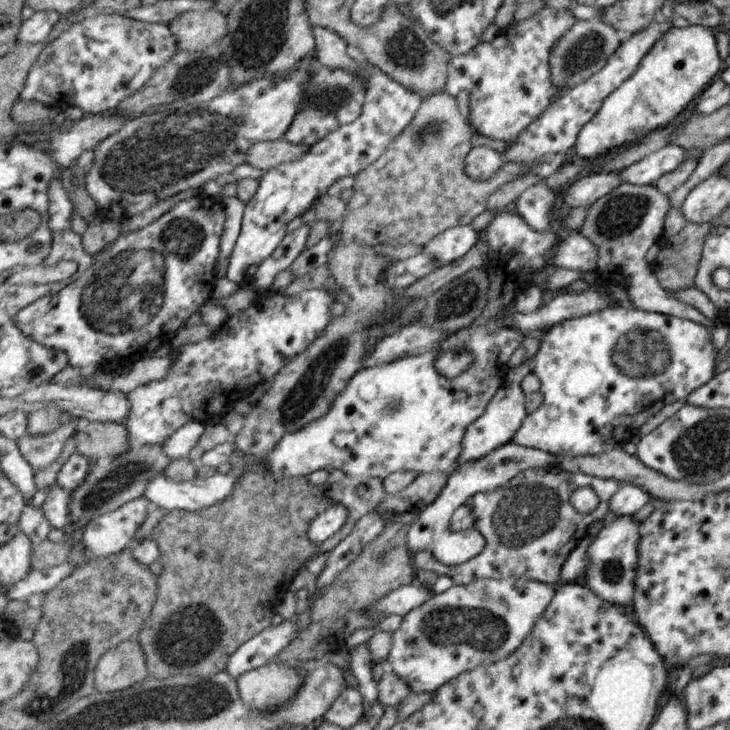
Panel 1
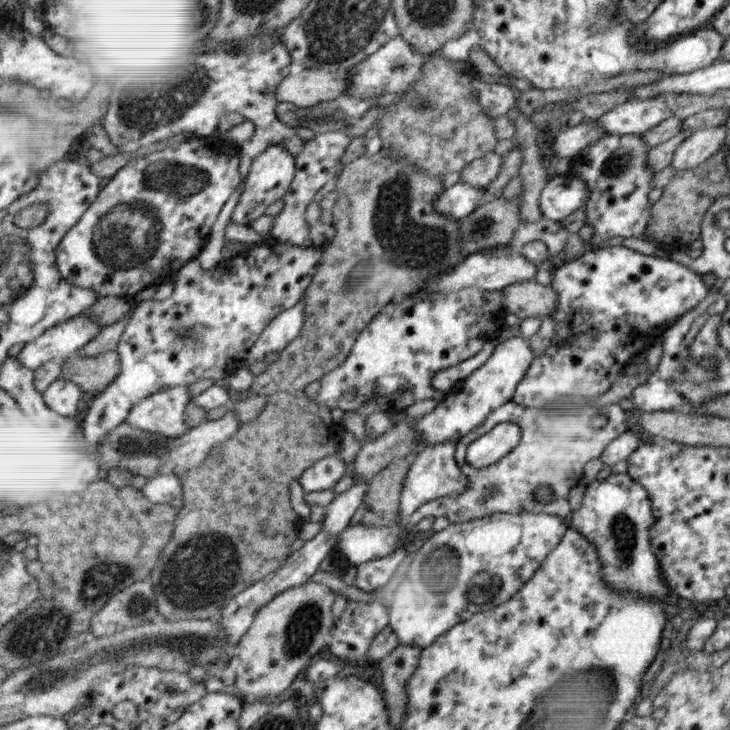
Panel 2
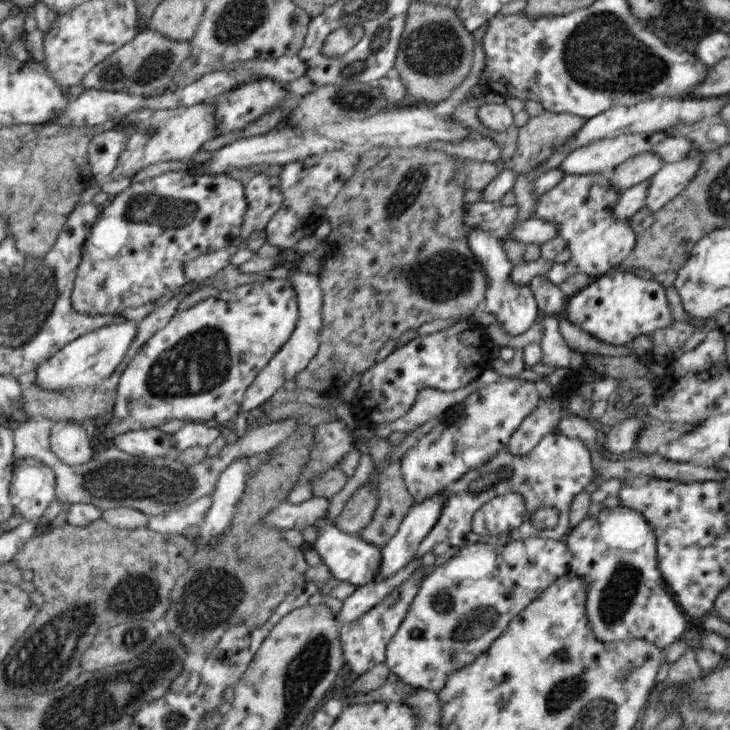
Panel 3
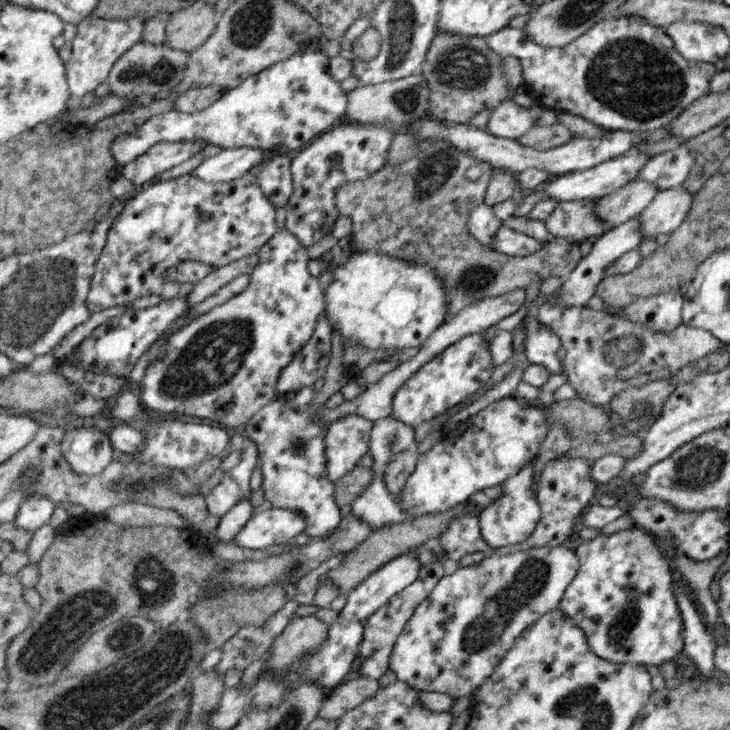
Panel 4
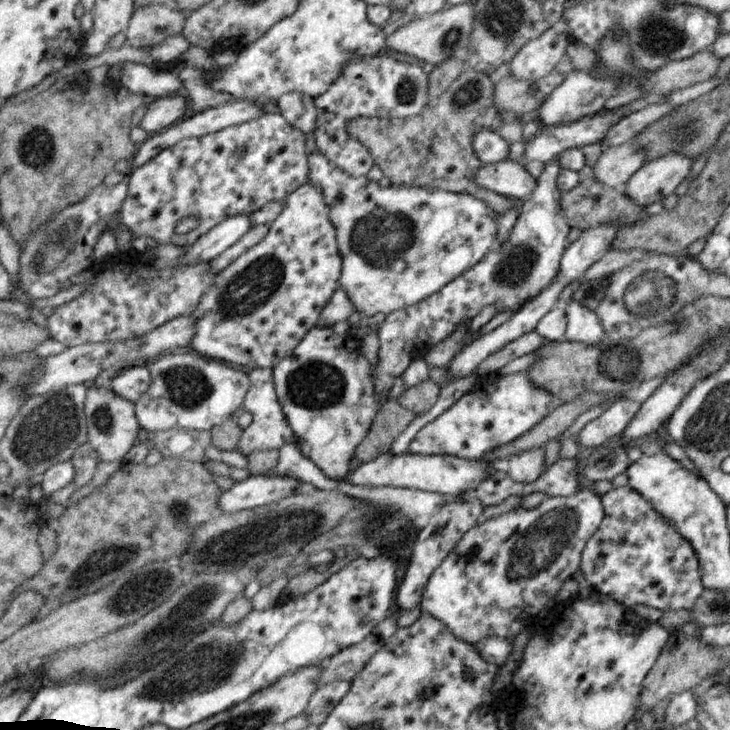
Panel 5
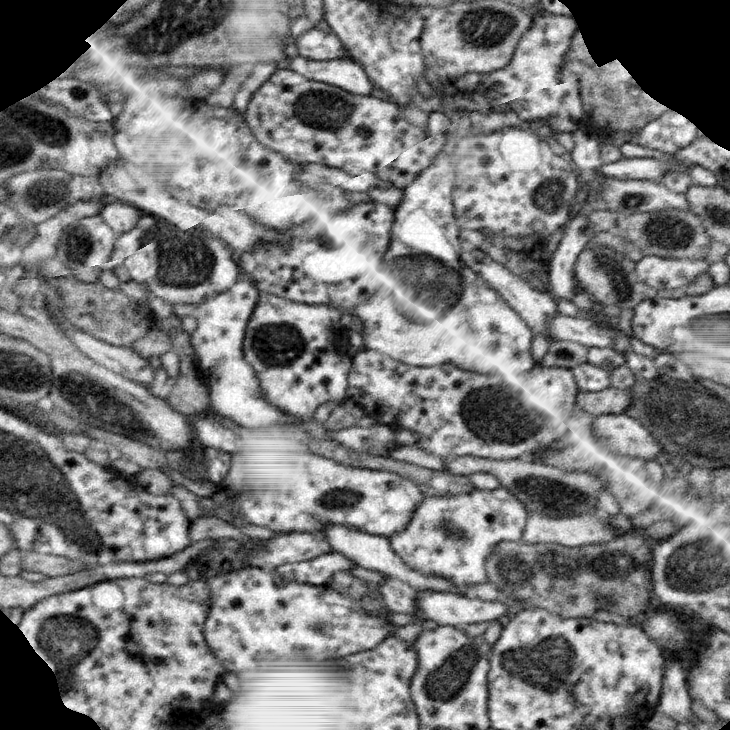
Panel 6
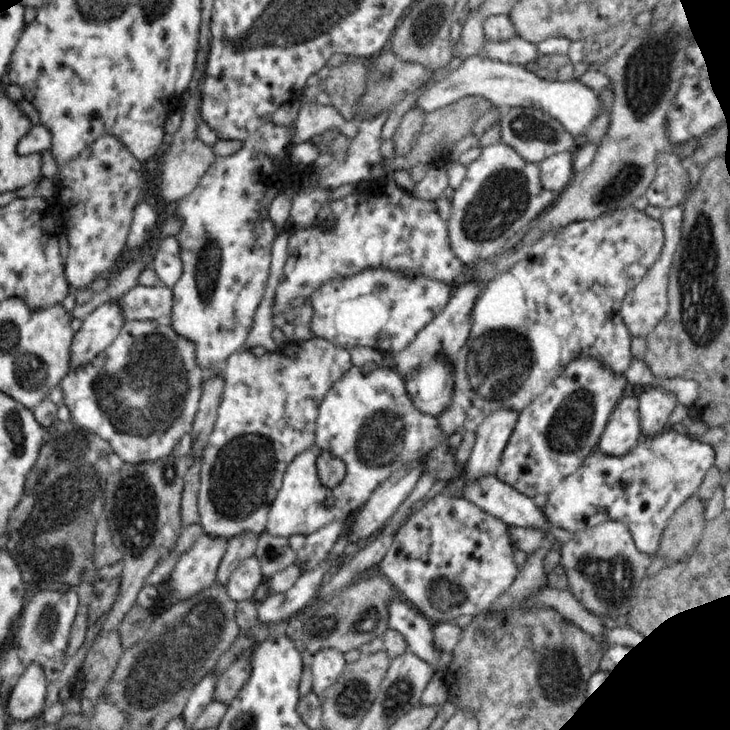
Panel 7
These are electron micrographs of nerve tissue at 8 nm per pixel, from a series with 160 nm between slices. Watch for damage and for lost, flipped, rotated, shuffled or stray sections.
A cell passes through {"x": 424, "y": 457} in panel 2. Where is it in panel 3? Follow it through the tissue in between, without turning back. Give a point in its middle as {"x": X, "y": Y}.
{"x": 422, "y": 518}

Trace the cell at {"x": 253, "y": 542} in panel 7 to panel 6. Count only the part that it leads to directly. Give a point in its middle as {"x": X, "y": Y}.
{"x": 609, "y": 400}

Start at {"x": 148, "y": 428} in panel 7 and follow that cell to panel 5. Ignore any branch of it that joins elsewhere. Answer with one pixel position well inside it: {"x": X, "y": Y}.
{"x": 583, "y": 327}

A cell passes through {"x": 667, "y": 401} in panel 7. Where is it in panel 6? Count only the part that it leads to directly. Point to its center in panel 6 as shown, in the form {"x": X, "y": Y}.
{"x": 319, "y": 45}

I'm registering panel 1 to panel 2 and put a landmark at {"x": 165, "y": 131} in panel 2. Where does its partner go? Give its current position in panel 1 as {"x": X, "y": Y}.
{"x": 159, "y": 191}

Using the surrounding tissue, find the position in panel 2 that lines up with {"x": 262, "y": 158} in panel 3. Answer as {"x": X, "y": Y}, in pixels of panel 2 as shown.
{"x": 268, "y": 126}

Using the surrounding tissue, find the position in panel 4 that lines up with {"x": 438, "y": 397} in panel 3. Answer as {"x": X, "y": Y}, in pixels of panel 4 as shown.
{"x": 447, "y": 408}

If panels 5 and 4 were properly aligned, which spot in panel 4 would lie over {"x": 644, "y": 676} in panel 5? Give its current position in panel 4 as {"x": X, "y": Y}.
{"x": 618, "y": 729}

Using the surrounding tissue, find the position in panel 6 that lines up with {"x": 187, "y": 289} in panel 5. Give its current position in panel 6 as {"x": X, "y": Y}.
{"x": 237, "y": 198}

